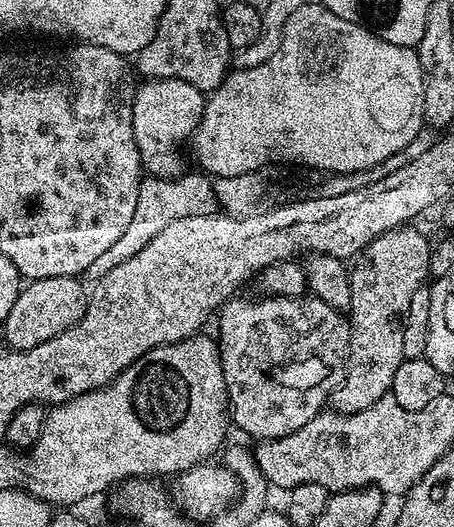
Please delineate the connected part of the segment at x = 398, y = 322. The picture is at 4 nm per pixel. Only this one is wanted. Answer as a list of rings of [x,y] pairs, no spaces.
[[[406,225],[383,233],[367,244],[352,264],[349,272],[351,305],[347,312],[349,353],[345,357],[345,375],[331,396],[332,410],[342,415],[363,413],[363,409],[371,409],[375,401],[390,394],[395,371],[406,360],[403,353],[405,314],[411,295],[429,275],[431,250],[430,241],[415,228]]]

